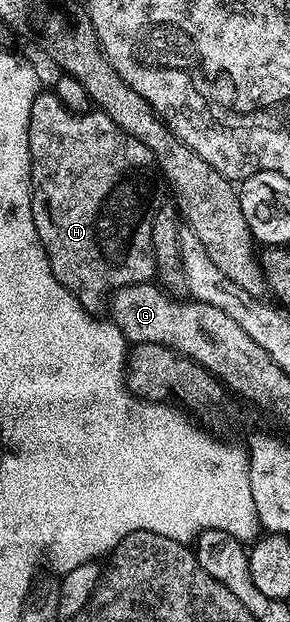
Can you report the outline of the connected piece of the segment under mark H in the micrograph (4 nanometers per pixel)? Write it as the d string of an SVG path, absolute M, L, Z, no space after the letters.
M44 90L37 91L32 109L30 110L30 122L28 123L28 145L32 155L32 213L34 214L34 226L38 230L38 238L48 255L48 261L52 267L54 278L66 286L74 294L76 301L82 305L86 311L96 314L99 308L105 307L106 301L113 293L119 291L125 286L134 286L135 284L147 284L157 275L156 258L154 256L154 242L152 241L152 227L154 226L154 214L158 214L160 205L165 203L166 184L162 179L162 173L158 166L158 158L138 138L134 138L126 130L119 128L106 114L99 110L91 112L71 112L56 97L55 91Z

